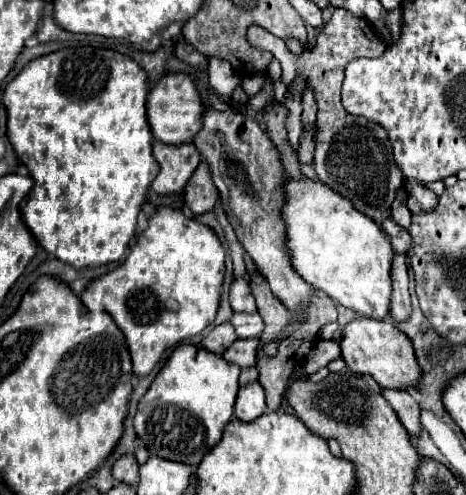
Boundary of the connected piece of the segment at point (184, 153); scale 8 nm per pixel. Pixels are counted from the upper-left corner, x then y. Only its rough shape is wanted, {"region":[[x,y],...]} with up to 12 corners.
{"region":[[153,143],[159,195],[181,193],[201,153],[193,143]]}

